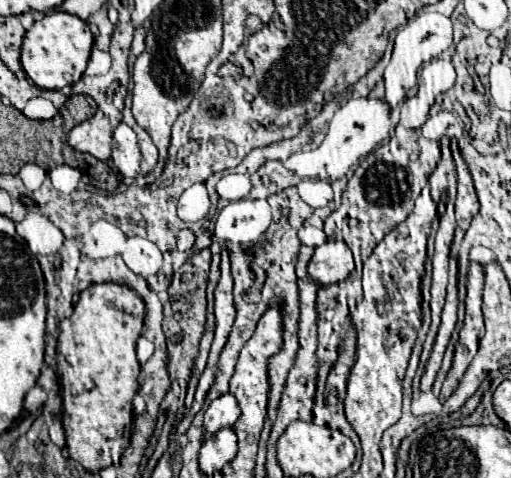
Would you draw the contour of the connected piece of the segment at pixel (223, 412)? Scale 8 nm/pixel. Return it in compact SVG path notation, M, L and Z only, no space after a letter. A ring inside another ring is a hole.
M224 394L212 400L204 414L204 434L212 436L212 432L218 432L220 428L232 428L238 416L240 416L240 408L232 394Z

